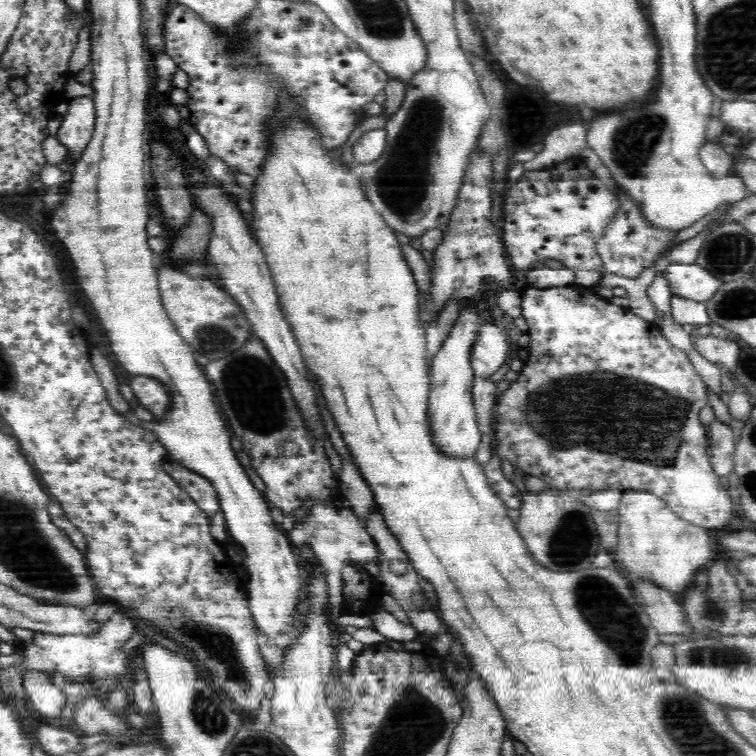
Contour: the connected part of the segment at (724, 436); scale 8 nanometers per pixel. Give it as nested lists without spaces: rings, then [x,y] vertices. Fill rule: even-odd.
[[[717,420],[708,425],[709,450],[711,466],[714,473],[725,482],[725,478],[734,472],[735,444],[734,432],[728,425]]]

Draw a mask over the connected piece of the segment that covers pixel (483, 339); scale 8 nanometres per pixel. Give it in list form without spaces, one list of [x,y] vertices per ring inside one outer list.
[[[482,320],[483,324],[474,341],[470,360],[473,372],[478,378],[490,378],[506,363],[509,347],[508,332],[497,328],[493,321]]]

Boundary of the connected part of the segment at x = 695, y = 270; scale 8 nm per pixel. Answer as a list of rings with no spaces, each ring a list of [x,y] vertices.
[[[668,264],[664,270],[672,295],[680,298],[706,302],[722,288],[724,282],[708,273],[702,266],[696,264]]]

